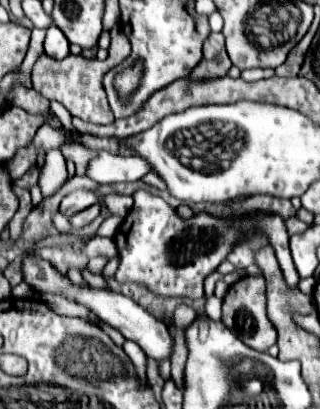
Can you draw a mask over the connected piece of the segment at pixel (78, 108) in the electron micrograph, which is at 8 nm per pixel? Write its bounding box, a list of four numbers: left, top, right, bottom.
[32,55,114,125]

